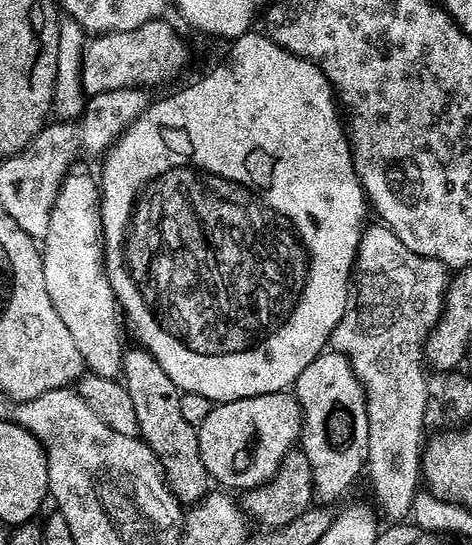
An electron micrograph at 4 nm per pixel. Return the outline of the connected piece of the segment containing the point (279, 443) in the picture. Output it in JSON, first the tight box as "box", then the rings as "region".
{"box":[197,391,302,490],"region":[[[289,391],[256,394],[252,398],[214,404],[208,418],[197,425],[197,430],[200,462],[204,462],[207,477],[226,490],[249,490],[271,480],[284,454],[299,443],[302,408]]]}

